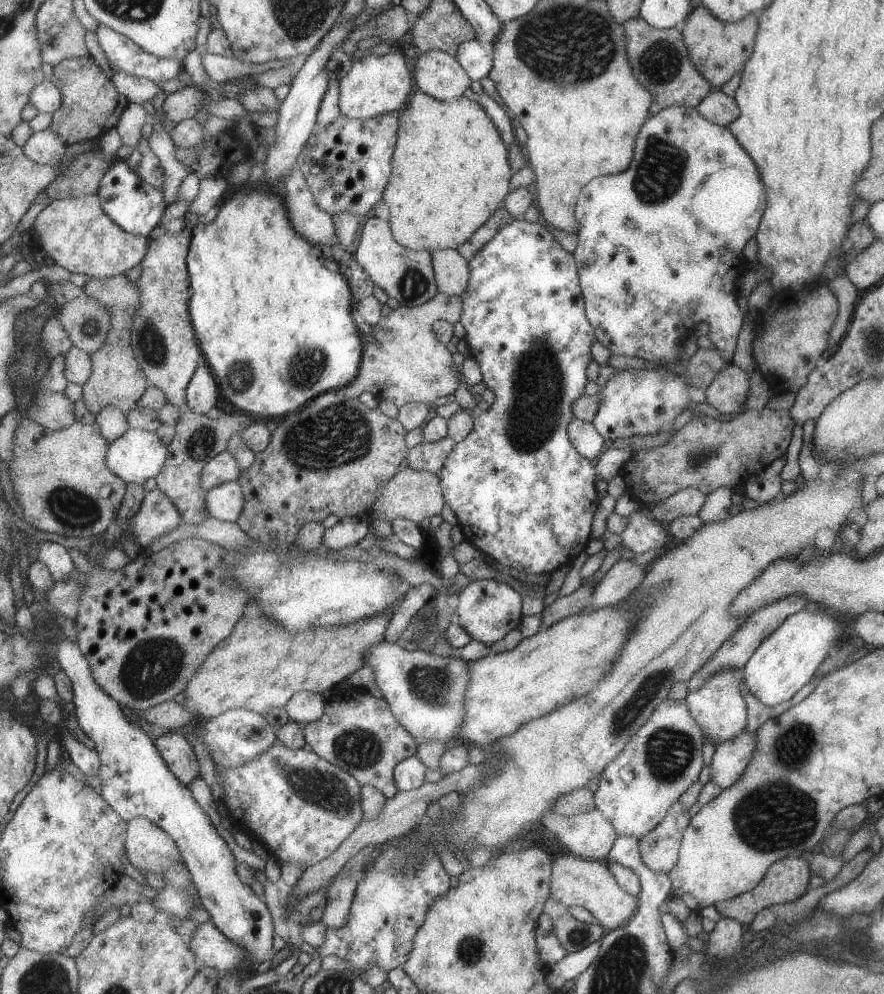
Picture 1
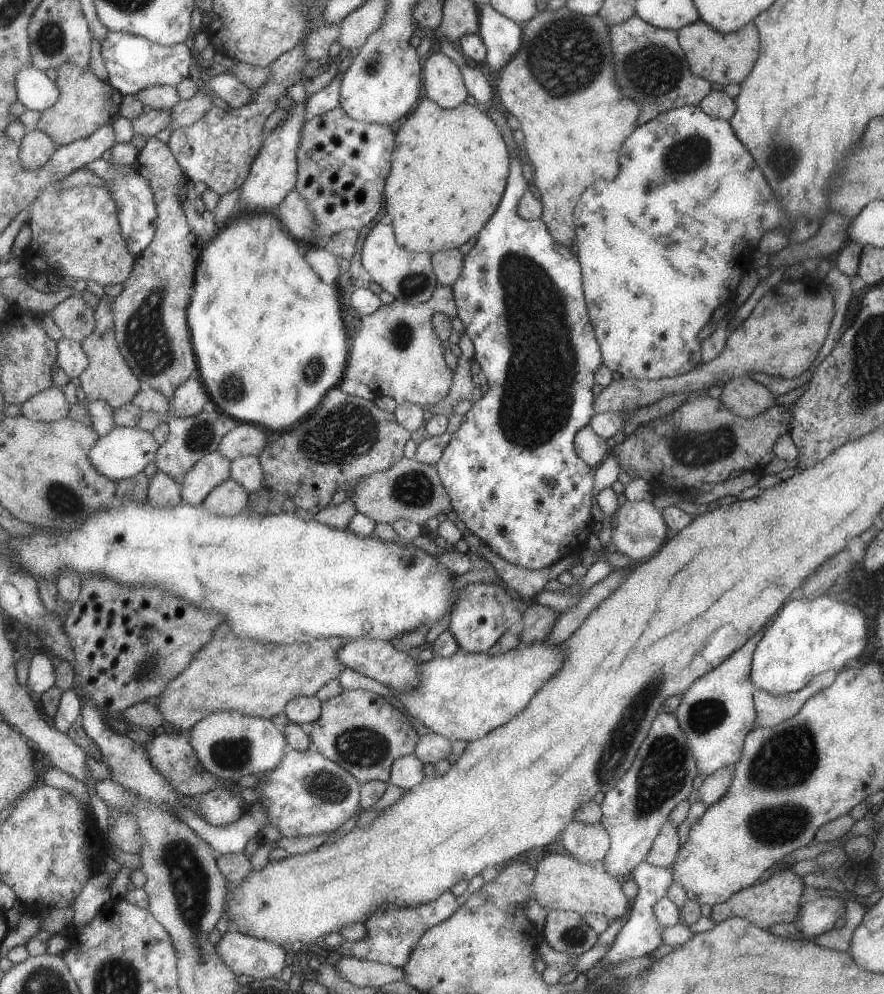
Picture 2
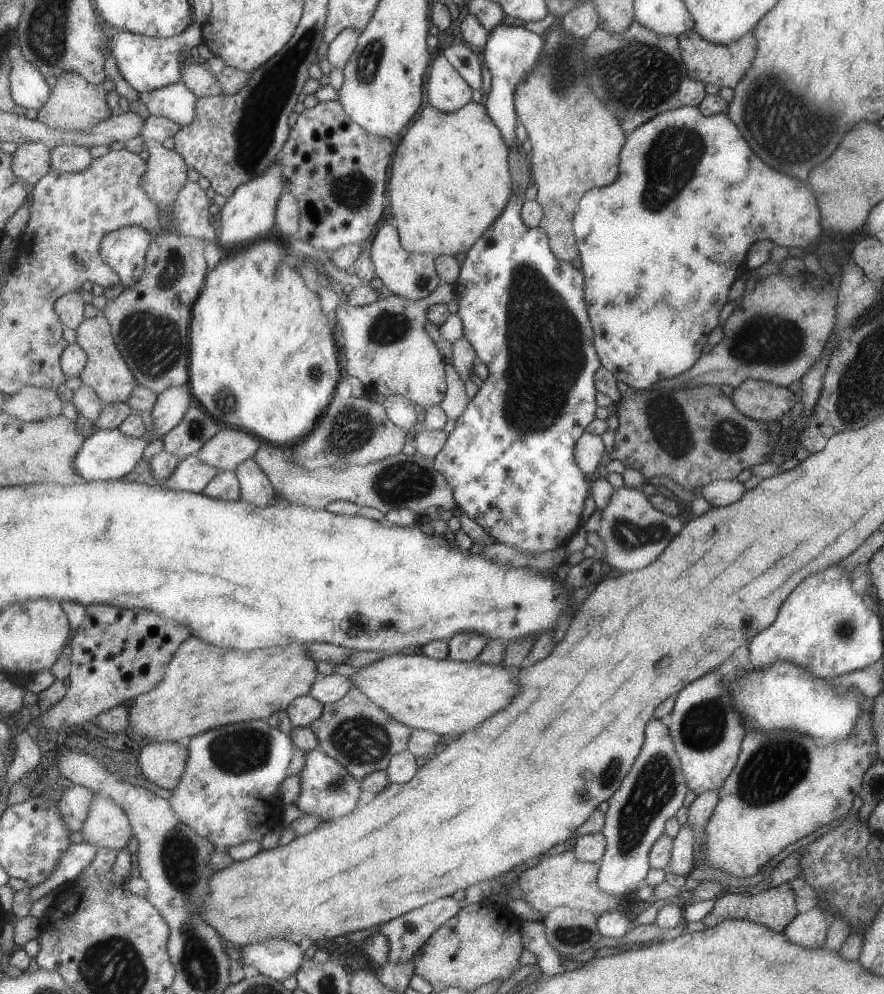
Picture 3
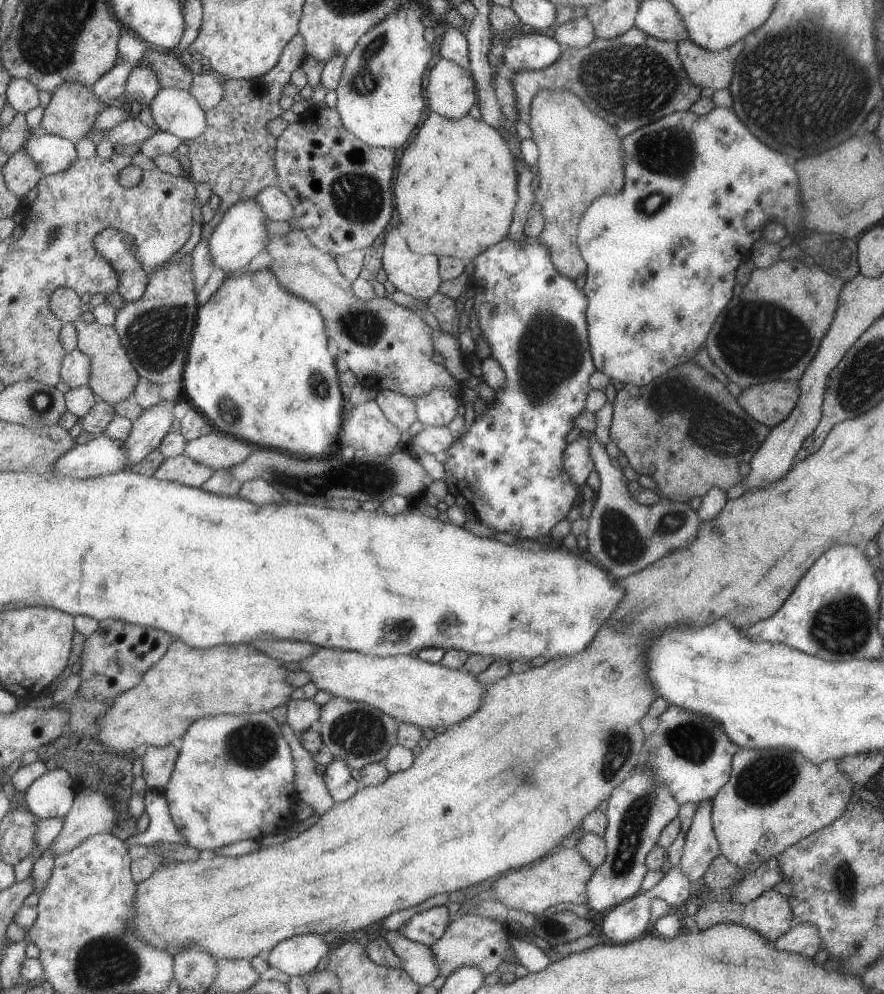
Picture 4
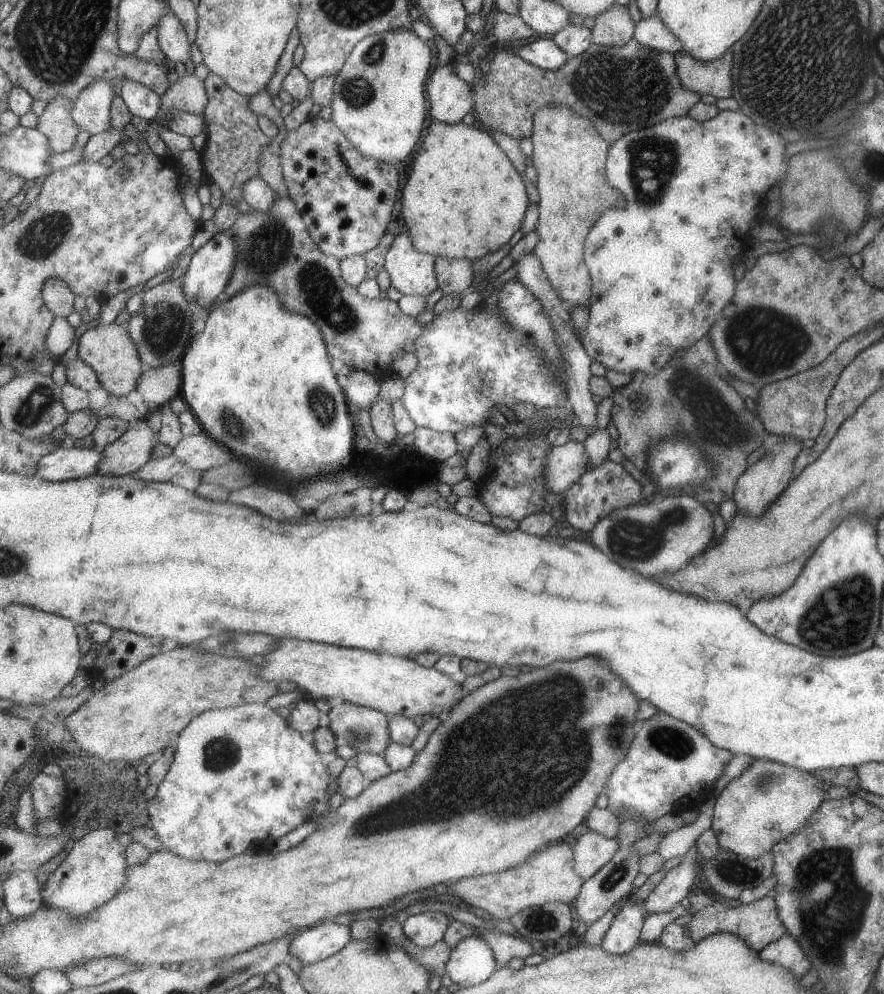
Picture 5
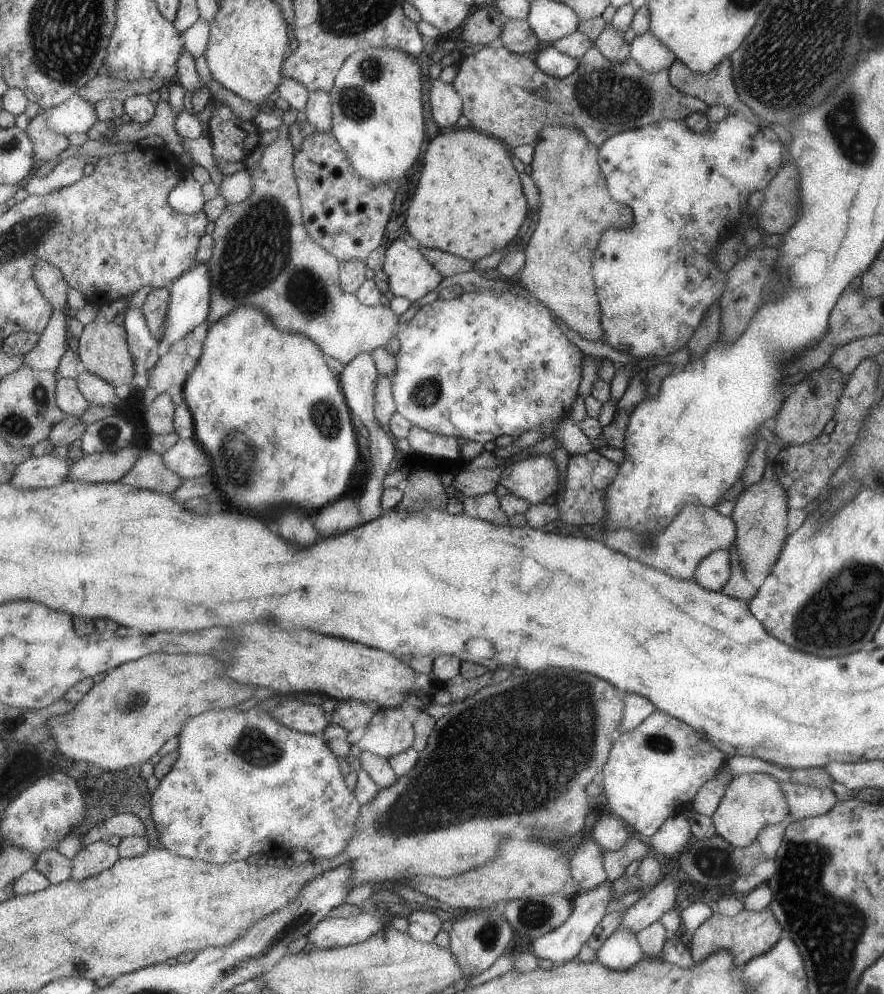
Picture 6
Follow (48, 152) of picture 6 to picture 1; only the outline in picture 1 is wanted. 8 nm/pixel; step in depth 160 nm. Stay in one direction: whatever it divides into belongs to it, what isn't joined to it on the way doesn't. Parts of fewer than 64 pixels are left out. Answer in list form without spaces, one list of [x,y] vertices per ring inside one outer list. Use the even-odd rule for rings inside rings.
[[[93,54],[65,59],[55,65],[51,80],[62,90],[64,101],[62,108],[54,112],[50,128],[67,145],[85,140],[99,140],[108,130],[117,128],[123,111],[131,103],[101,70]]]

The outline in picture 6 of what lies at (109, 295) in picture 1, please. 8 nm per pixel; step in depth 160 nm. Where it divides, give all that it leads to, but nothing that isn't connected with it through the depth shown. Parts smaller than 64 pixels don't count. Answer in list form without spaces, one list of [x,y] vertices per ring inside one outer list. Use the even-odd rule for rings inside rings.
[[[92,322],[84,326],[84,331],[79,339],[79,356],[82,361],[82,369],[111,382],[118,387],[121,384],[129,385],[133,382],[134,358],[130,352],[128,333],[124,325],[117,322],[97,324]]]

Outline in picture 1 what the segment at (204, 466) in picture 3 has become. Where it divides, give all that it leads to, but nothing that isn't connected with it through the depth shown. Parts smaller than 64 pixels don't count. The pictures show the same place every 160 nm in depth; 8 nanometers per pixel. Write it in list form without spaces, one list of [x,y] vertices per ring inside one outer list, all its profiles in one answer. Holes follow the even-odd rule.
[[[223,451],[207,463],[203,471],[202,485],[209,490],[229,481],[237,481],[241,475],[242,466],[238,458],[231,452]]]

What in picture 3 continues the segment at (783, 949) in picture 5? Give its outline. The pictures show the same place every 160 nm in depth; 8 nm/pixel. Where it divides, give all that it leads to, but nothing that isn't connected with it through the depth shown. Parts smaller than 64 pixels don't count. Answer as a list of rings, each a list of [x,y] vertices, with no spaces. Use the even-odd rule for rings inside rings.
[[[813,907],[805,914],[799,914],[782,934],[791,944],[809,949],[822,948],[831,919],[827,912]]]

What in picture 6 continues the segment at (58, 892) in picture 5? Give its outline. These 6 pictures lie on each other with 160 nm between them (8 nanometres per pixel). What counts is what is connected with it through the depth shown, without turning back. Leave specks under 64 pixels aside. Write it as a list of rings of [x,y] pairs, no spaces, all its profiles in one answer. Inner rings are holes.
[[[106,840],[95,842],[82,848],[73,858],[73,874],[75,882],[86,880],[110,870],[122,860],[119,848]]]

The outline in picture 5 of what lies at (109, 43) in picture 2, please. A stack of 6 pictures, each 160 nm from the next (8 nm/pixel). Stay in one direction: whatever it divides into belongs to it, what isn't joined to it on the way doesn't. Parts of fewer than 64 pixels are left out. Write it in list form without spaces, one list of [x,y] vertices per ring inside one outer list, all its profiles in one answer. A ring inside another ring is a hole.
[[[124,80],[119,95],[125,100],[131,113],[151,123],[161,110],[161,96],[137,81]]]

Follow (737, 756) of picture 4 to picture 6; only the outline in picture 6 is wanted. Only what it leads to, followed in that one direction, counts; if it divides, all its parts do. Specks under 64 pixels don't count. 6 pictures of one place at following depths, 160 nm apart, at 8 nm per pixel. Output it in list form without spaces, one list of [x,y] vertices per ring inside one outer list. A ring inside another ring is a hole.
[[[742,773],[733,777],[710,817],[716,835],[732,846],[745,848],[755,841],[765,826],[782,822],[788,814],[788,807],[779,783],[769,774],[763,773]]]

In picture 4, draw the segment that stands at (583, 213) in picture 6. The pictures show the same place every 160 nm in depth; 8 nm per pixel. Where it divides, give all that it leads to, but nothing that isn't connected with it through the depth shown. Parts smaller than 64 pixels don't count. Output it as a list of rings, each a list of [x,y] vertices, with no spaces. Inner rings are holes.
[[[545,90],[539,92],[533,100],[530,112],[529,126],[532,129],[532,140],[536,144],[538,151],[541,150],[541,158],[538,157],[538,172],[541,172],[540,192],[543,194],[541,200],[541,211],[545,217],[545,230],[538,236],[538,240],[545,243],[550,248],[550,253],[560,273],[575,280],[584,274],[586,262],[583,262],[581,252],[579,252],[579,222],[583,218],[583,212],[591,201],[603,194],[619,194],[623,188],[625,171],[622,165],[622,144],[619,134],[605,124],[603,119],[597,118],[593,112],[583,106],[583,100],[577,98],[573,92],[555,92],[555,90]]]

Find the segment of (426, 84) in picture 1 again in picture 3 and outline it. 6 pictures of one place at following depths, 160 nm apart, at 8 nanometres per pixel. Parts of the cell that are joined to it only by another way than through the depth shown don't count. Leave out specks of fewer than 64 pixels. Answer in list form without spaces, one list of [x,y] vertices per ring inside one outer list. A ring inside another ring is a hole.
[[[444,55],[436,57],[428,74],[428,104],[455,113],[470,104],[473,86]]]

